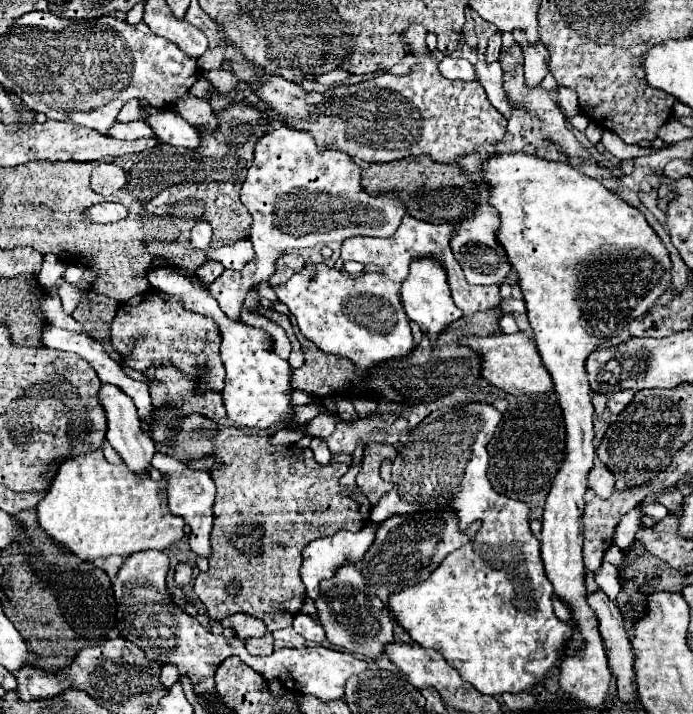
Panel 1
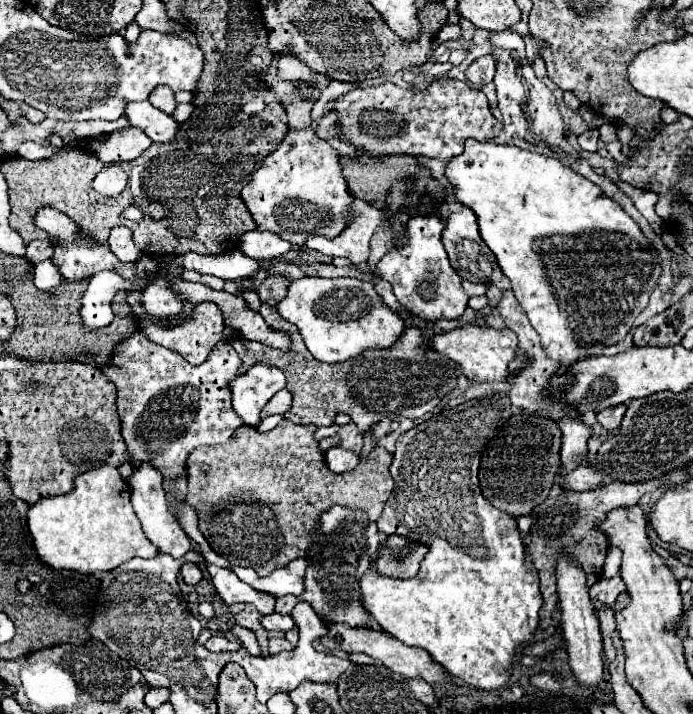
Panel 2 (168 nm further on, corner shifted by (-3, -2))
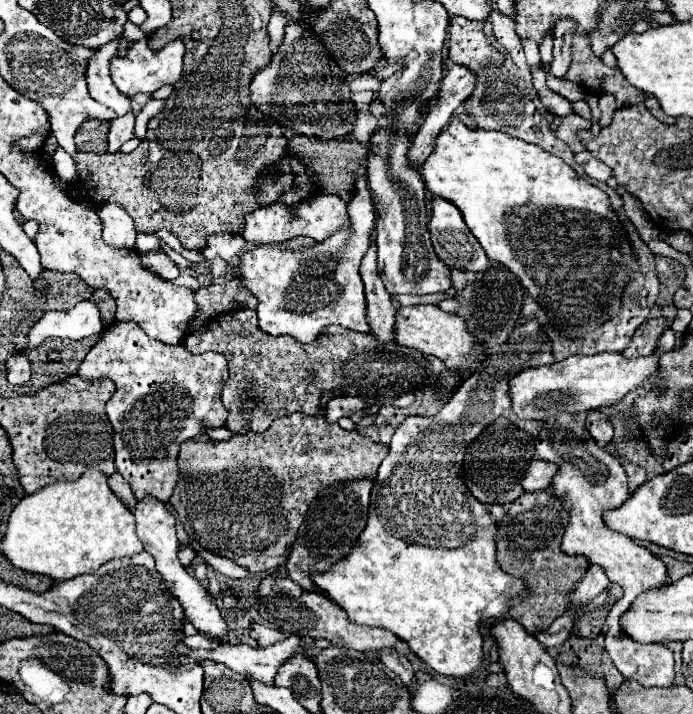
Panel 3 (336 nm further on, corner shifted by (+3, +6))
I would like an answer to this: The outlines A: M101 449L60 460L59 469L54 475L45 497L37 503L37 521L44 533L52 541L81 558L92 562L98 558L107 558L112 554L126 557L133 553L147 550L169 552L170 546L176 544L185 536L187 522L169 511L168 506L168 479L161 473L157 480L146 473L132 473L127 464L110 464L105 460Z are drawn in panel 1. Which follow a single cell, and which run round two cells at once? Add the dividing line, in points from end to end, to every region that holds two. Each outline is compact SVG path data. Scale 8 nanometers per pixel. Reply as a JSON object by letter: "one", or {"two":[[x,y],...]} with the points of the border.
{"A":"one"}

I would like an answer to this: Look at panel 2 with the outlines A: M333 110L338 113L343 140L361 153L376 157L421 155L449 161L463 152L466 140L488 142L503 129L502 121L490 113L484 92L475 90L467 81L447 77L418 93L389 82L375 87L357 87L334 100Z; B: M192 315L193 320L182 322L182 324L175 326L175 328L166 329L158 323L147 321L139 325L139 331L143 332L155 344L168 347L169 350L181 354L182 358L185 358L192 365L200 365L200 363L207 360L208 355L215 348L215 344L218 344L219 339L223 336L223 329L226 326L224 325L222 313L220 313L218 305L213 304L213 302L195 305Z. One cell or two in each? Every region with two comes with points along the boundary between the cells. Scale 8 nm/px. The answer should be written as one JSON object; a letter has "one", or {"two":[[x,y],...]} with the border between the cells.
{"A":"one","B":"one"}

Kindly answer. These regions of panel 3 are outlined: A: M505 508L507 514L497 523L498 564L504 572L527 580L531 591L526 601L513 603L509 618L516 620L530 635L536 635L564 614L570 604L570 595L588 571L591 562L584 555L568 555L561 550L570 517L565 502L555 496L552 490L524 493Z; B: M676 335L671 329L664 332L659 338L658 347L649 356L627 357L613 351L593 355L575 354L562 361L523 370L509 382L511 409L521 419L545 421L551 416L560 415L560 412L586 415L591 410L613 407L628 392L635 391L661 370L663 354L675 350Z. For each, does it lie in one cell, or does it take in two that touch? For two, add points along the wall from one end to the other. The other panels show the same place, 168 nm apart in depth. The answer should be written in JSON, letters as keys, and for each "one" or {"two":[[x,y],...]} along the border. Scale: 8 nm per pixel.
{"A":"one","B":"one"}

